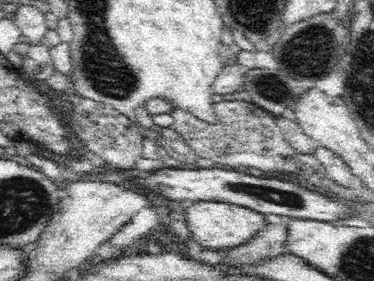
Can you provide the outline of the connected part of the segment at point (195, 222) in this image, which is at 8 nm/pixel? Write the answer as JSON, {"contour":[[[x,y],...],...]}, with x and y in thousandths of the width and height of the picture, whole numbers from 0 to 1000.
{"contour":[[[532,715],[495,730],[492,779],[513,843],[543,886],[596,897],[602,886],[634,879],[660,865],[682,843],[687,822],[709,808],[709,762],[639,737],[618,722],[586,722],[583,715]]]}

